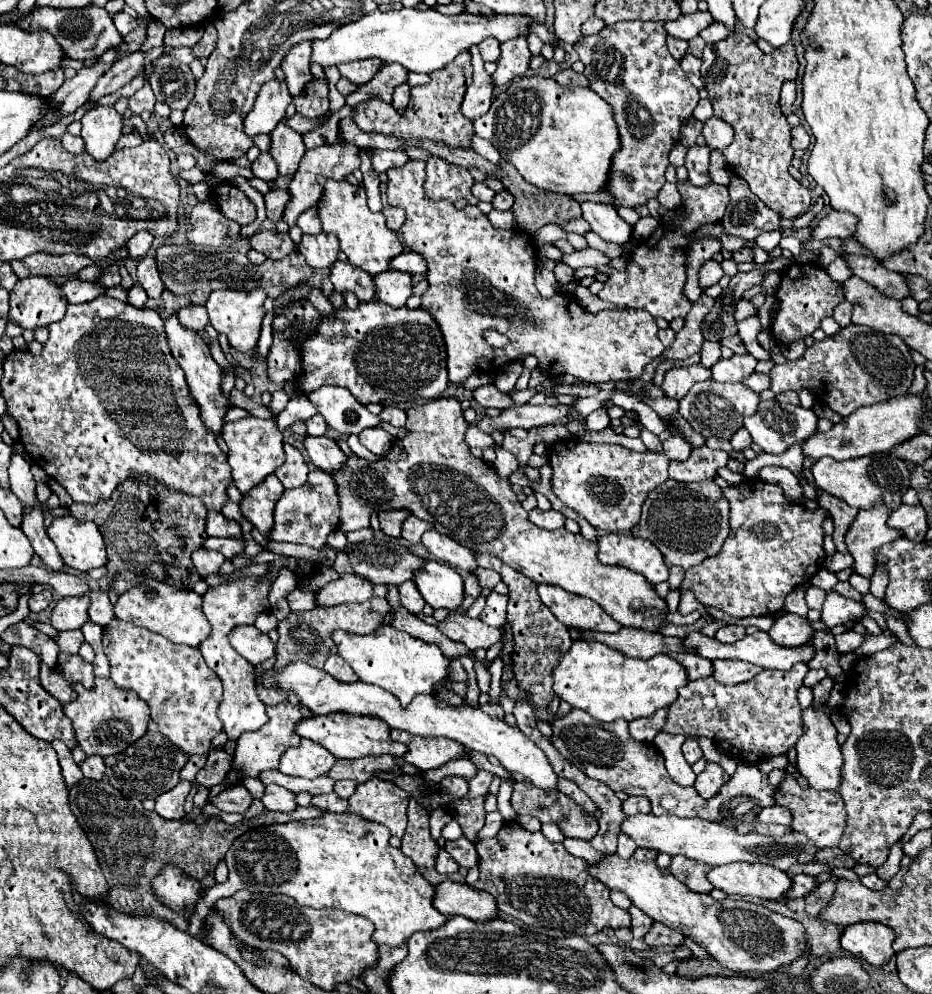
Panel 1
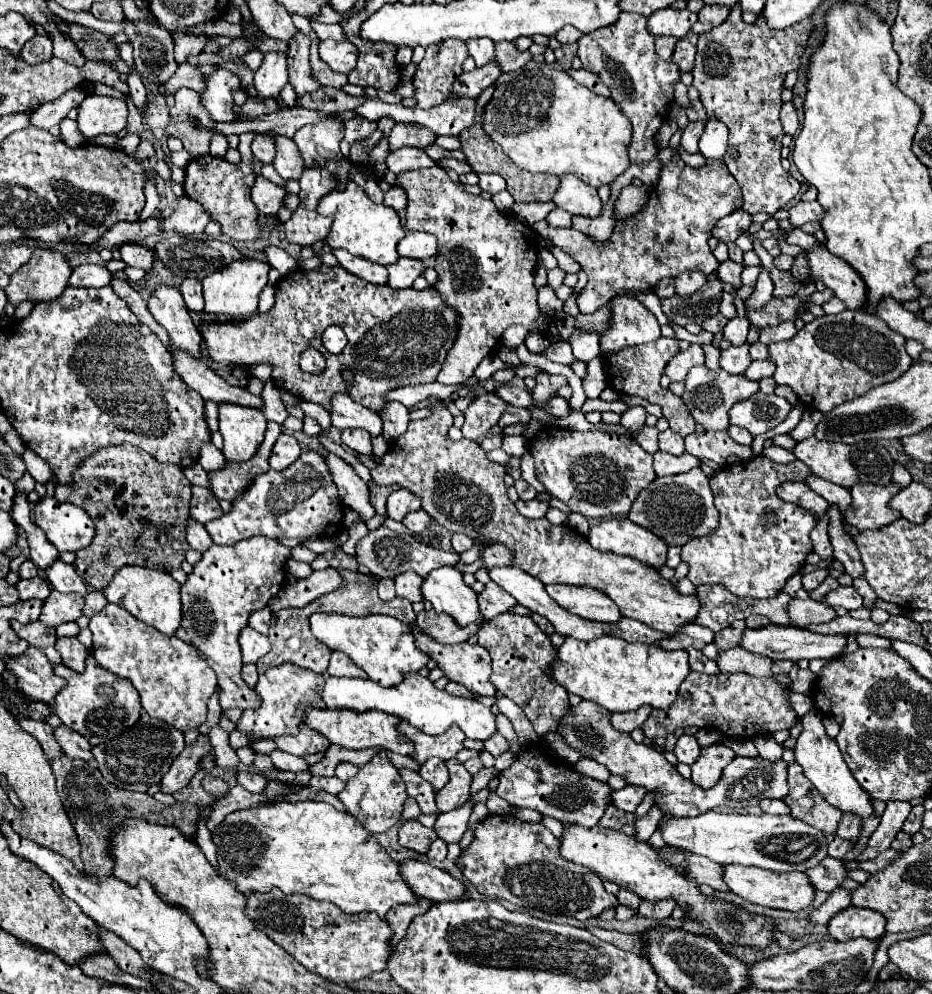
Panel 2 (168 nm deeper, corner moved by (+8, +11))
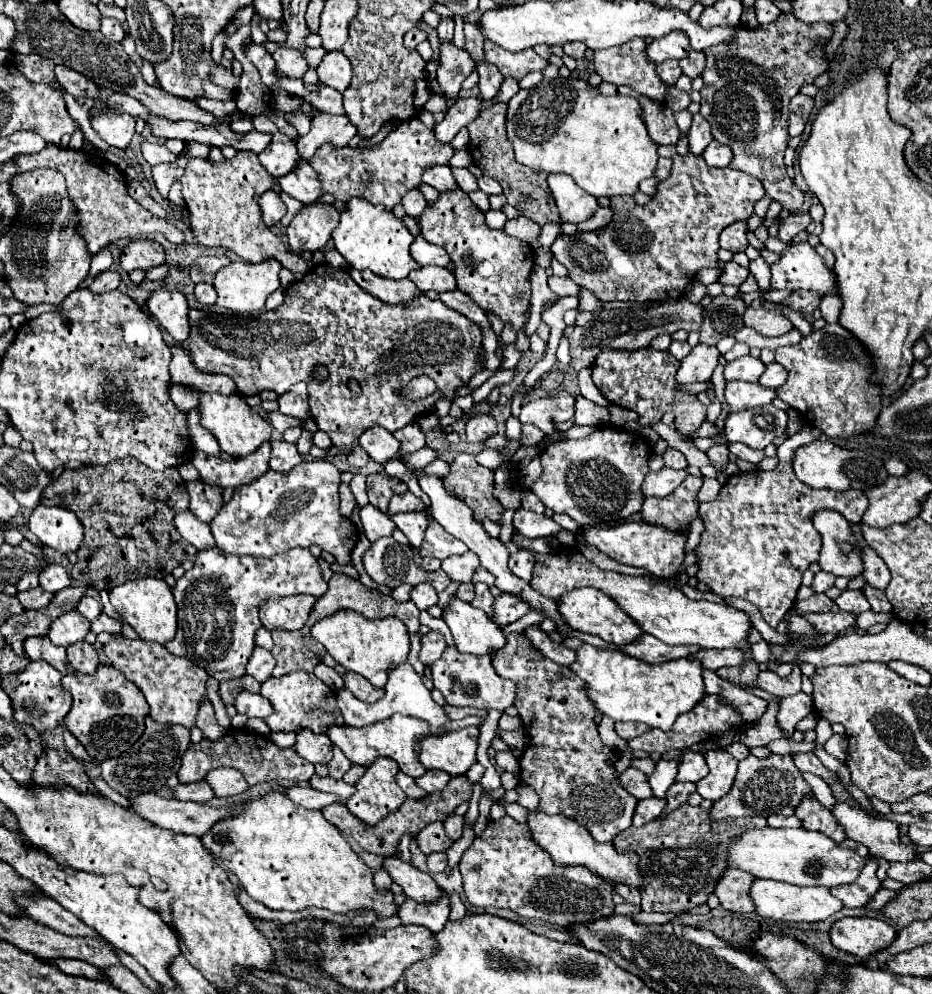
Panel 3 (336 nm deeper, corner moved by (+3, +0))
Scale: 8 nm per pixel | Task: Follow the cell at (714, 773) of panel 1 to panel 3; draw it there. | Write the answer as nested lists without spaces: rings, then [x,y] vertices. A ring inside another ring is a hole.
[[[706,752],[706,762],[708,762],[708,776],[702,778],[698,786],[698,794],[702,798],[708,798],[712,802],[720,800],[722,796],[728,794],[728,790],[734,784],[736,776],[736,758],[730,756],[728,752]]]

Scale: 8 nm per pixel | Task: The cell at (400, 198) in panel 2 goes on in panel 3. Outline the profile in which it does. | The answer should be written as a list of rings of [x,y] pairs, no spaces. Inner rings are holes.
[[[410,190],[410,192],[406,192],[406,196],[402,198],[402,206],[404,206],[404,210],[406,210],[406,214],[408,216],[412,216],[412,218],[418,218],[420,214],[422,214],[422,208],[426,208],[426,200],[424,200],[424,196],[418,192],[418,190]]]

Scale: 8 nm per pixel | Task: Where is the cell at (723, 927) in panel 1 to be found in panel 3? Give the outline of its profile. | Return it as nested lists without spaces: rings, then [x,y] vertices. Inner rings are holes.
[[[530,812],[528,826],[532,830],[532,836],[542,848],[552,854],[552,860],[560,866],[586,866],[596,876],[602,876],[604,880],[612,884],[628,884],[632,888],[642,888],[642,872],[638,872],[638,854],[636,852],[616,852],[612,842],[596,842],[590,838],[586,828],[576,824],[576,820],[570,820],[562,814],[548,816],[544,812]]]

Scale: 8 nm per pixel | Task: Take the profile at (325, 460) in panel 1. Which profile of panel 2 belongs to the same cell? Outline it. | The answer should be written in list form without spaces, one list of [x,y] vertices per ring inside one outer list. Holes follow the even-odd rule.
[[[327,455],[329,471],[333,473],[333,481],[339,489],[339,497],[345,505],[355,509],[363,521],[369,521],[375,515],[375,507],[371,505],[371,493],[367,483],[363,483],[351,465],[347,465],[341,457]]]

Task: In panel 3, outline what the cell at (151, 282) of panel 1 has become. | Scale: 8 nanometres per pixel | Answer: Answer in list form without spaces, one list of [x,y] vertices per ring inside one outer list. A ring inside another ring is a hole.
[[[134,240],[120,254],[120,266],[126,272],[150,270],[164,264],[164,250],[154,240]]]

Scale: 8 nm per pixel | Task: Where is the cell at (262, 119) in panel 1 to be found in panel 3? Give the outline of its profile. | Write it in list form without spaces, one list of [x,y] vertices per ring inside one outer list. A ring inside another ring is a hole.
[[[282,46],[280,50],[276,50],[272,54],[274,62],[276,62],[276,76],[286,76],[286,78],[302,78],[308,70],[306,58],[292,48]]]

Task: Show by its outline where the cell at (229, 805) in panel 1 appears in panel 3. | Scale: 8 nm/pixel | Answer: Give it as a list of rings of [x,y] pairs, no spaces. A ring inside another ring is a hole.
[[[204,780],[194,784],[178,784],[172,792],[178,800],[190,800],[190,802],[208,802],[214,798],[214,790],[208,784],[204,784]]]

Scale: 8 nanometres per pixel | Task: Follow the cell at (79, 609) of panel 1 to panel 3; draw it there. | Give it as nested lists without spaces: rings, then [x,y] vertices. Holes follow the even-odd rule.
[[[76,610],[62,614],[58,620],[54,620],[54,624],[50,626],[48,638],[56,644],[56,646],[70,646],[78,640],[84,640],[84,636],[90,632],[90,622]]]

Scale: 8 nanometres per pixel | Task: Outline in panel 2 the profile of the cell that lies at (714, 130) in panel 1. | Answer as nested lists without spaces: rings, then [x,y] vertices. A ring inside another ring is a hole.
[[[707,121],[707,127],[699,139],[699,151],[709,159],[721,159],[727,149],[727,129],[721,121]]]

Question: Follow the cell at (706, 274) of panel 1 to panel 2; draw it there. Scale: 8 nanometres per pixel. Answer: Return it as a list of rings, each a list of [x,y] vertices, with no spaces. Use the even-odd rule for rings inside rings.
[[[673,157],[669,163],[663,165],[659,183],[651,189],[649,201],[645,203],[645,207],[641,211],[621,219],[615,225],[613,235],[603,243],[603,247],[597,245],[589,235],[585,235],[581,231],[573,231],[571,227],[569,229],[549,229],[549,237],[559,249],[563,249],[567,255],[571,255],[581,265],[581,269],[587,273],[585,289],[589,289],[589,291],[583,291],[579,295],[577,305],[579,305],[581,313],[593,313],[601,305],[609,303],[609,299],[613,299],[621,291],[627,291],[627,289],[651,291],[659,279],[677,277],[679,273],[693,271],[693,269],[701,269],[707,275],[713,273],[719,267],[719,261],[713,257],[713,253],[707,245],[707,239],[711,237],[711,229],[717,219],[729,215],[731,211],[739,209],[741,205],[743,205],[741,187],[737,183],[737,179],[725,169],[723,161],[707,159],[707,163],[701,169],[693,169],[693,167],[685,165],[681,159]]]

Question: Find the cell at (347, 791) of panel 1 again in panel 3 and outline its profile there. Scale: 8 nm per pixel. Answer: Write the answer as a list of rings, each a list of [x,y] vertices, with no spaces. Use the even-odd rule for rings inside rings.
[[[354,764],[354,766],[344,774],[344,778],[342,778],[342,780],[344,780],[346,784],[352,784],[352,786],[354,786],[354,784],[364,776],[364,772],[366,772],[366,768],[364,768],[364,766]]]

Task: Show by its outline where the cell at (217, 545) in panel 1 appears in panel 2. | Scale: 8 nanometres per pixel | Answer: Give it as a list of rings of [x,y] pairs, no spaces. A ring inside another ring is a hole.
[[[303,451],[287,469],[269,469],[267,473],[257,475],[253,483],[231,503],[231,511],[205,523],[205,527],[217,545],[233,545],[255,535],[269,539],[333,537],[343,531],[343,513],[345,511],[329,467],[325,465],[325,457],[317,451]]]

